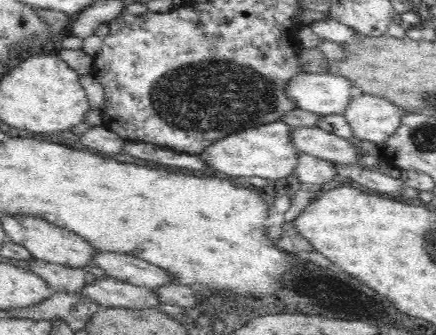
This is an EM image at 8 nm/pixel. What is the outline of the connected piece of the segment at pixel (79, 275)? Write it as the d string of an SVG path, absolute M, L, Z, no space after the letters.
M35 259L29 262L29 271L41 276L57 293L77 294L87 285L87 275L83 269Z

